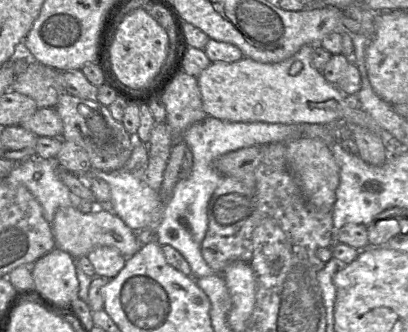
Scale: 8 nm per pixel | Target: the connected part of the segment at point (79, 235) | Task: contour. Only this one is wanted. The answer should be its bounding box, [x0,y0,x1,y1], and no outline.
[51,206,139,258]

